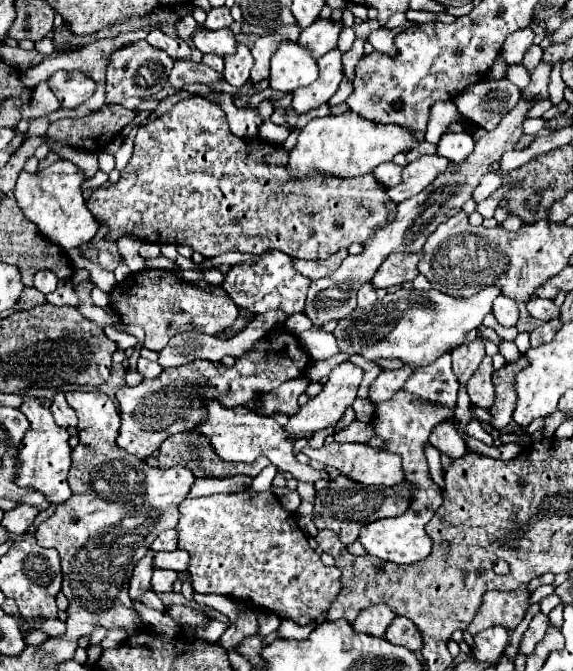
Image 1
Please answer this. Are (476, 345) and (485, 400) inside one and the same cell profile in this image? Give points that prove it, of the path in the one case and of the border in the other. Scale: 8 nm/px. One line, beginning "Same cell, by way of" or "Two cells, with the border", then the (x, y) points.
Two cells, with the border (466, 387), (470, 377), (478, 370), (485, 354)

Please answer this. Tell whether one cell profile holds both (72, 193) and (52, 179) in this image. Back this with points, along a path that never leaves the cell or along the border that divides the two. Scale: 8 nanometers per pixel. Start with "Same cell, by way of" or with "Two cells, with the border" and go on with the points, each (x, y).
Same cell, by way of (66, 193)

